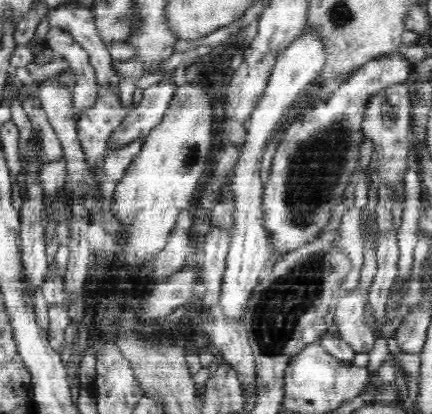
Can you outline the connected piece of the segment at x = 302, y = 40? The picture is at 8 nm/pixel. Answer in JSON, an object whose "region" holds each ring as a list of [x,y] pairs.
{"region":[[[314,33],[299,35],[287,49],[277,55],[275,65],[270,73],[267,87],[256,103],[246,129],[246,140],[240,149],[238,160],[233,165],[231,191],[234,191],[234,229],[230,234],[230,246],[227,254],[227,267],[222,277],[222,288],[218,312],[229,318],[243,321],[242,309],[245,307],[253,290],[259,285],[260,278],[274,267],[271,256],[271,242],[268,241],[267,230],[263,227],[263,183],[259,179],[263,151],[267,147],[269,137],[275,132],[283,113],[289,105],[299,97],[299,93],[313,83],[323,65],[327,62],[323,39]]]}

